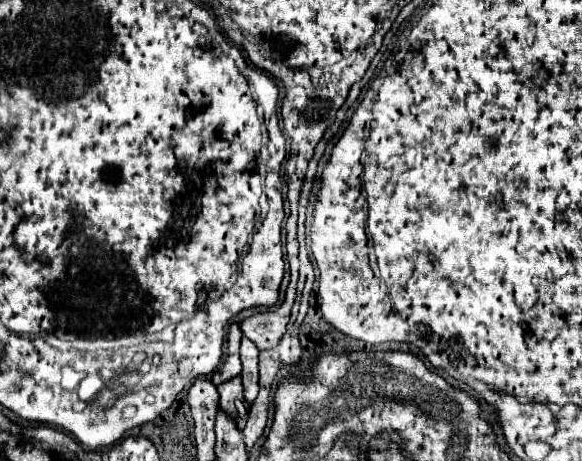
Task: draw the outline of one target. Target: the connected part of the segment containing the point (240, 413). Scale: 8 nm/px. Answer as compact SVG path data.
M239 376L231 378L229 382L223 382L223 386L217 386L217 390L219 390L219 408L233 418L237 428L243 428L249 406L245 406L245 398L241 398L243 394L241 378Z

